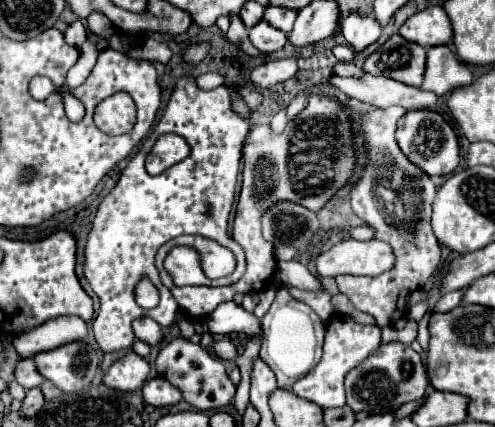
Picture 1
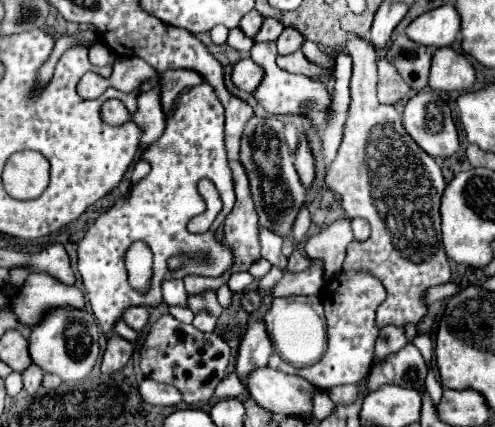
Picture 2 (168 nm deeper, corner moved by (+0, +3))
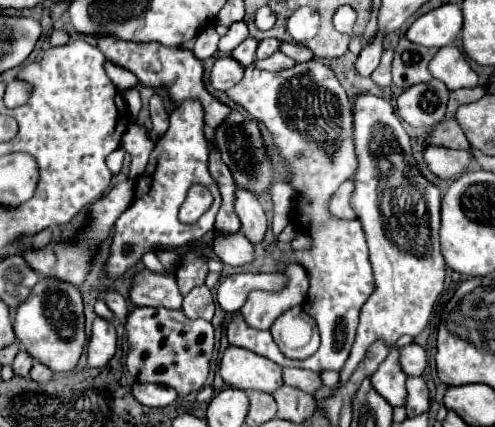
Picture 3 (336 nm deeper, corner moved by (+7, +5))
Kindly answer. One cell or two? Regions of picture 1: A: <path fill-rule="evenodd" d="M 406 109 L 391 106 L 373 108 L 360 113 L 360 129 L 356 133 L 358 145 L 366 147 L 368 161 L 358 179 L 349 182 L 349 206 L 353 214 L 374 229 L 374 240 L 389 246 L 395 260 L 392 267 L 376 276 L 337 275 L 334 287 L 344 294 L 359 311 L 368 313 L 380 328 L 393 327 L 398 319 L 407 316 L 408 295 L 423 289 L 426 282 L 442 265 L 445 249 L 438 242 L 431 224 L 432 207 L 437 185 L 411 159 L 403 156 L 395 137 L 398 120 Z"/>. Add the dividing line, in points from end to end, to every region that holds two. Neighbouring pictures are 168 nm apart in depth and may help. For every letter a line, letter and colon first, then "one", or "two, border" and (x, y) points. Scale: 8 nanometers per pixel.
A: one

